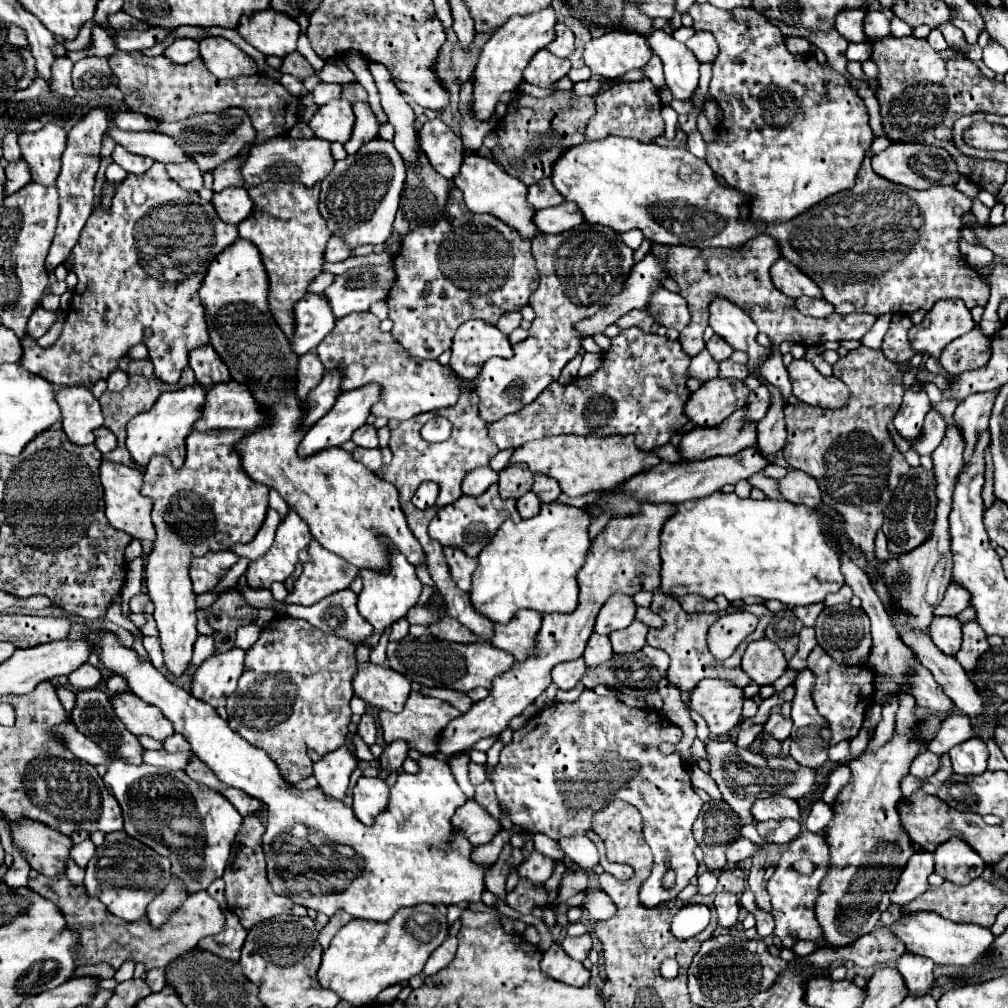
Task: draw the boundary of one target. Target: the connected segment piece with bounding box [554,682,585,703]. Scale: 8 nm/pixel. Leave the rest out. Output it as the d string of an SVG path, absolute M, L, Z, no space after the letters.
M579 682L574 689L563 691L559 690L557 692L557 695L554 698L555 703L559 702L574 702L577 700L577 698L580 696L582 691L585 689L584 685L582 685L581 682Z

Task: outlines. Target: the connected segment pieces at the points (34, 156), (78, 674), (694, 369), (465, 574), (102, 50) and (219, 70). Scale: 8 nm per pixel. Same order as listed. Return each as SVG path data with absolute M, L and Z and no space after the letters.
M46 123L36 133L20 133L22 159L30 165L32 181L54 185L60 171L60 157L66 149L66 131L56 123Z
M84 663L80 669L76 669L74 673L68 675L68 683L74 691L84 691L84 689L94 689L98 687L102 681L102 673L92 667L90 663Z
M704 349L690 361L690 377L702 381L710 381L718 377L718 363L712 359L712 355Z
M444 547L444 555L448 559L450 573L452 573L452 579L456 581L456 585L462 591L470 591L470 579L472 579L472 573L474 573L474 567L478 565L478 561L454 547Z
M92 26L91 39L92 47L90 49L67 53L67 56L73 63L76 63L88 56L108 58L118 51L118 48L116 45L114 45L113 39L106 33L104 29L98 26Z
M204 37L200 41L200 57L204 59L208 71L218 79L234 79L258 73L254 59L224 37Z

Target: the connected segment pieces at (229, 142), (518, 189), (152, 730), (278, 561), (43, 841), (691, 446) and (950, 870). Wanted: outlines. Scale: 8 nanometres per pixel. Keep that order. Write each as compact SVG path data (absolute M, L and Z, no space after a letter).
M228 109L220 115L214 113L194 115L178 123L160 123L156 131L170 135L186 151L186 155L190 155L198 163L202 173L212 173L220 163L236 157L244 149L244 145L254 143L256 135L250 117L242 109Z
M466 155L462 163L462 171L458 177L454 177L454 185L464 193L464 203L474 213L488 213L516 229L522 239L534 239L538 235L538 227L534 227L534 207L526 201L528 187L518 181L516 177L510 177L506 171L502 171L494 161L484 159L480 155Z
M130 691L114 695L112 707L118 719L134 735L148 735L156 741L164 741L174 733L174 729L170 727L170 721L158 711L158 707L150 703L142 703L142 699L138 699L136 695L130 695Z
M290 509L288 517L280 523L272 549L258 561L252 561L246 571L250 589L270 589L276 581L286 581L298 563L298 553L312 541L306 523Z
M30 819L16 821L10 825L10 831L14 847L20 849L34 871L46 877L56 877L66 871L66 859L72 847L70 837Z
M744 409L734 411L718 427L694 427L682 435L678 445L680 461L702 461L716 455L734 455L756 445L756 425L742 423Z
M948 839L946 843L942 843L942 847L938 847L934 857L936 857L936 873L954 885L966 885L974 881L984 873L986 867L982 863L982 857L960 839Z

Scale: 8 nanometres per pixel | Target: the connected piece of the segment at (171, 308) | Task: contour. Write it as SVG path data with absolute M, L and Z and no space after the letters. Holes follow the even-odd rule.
M154 163L152 169L142 175L128 175L124 183L116 187L112 207L104 211L102 205L98 205L90 215L68 257L74 265L72 271L78 275L78 285L74 287L68 319L64 321L58 341L42 349L32 337L22 339L26 355L22 355L20 363L28 371L50 379L54 385L92 387L96 381L106 379L134 345L144 343L154 365L154 375L164 383L178 383L182 369L188 365L188 353L208 343L204 305L198 297L202 279L210 261L236 239L236 227L218 219L212 203L200 199L198 193L178 187L162 163ZM144 329L152 329L152 335L144 337Z

